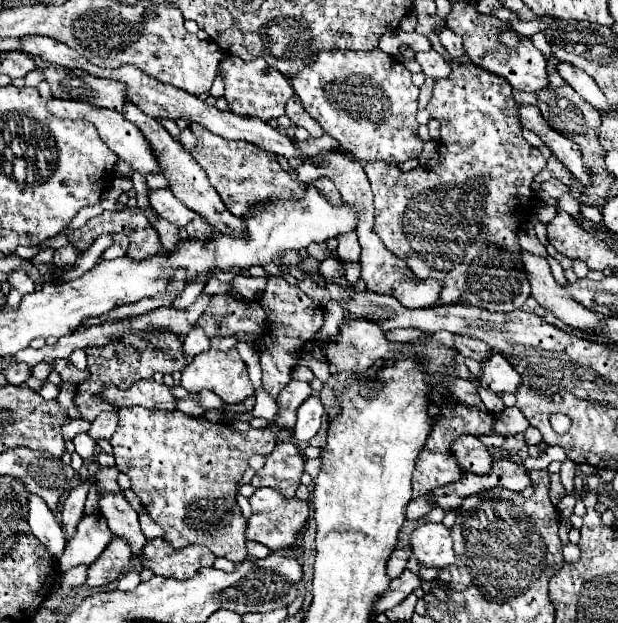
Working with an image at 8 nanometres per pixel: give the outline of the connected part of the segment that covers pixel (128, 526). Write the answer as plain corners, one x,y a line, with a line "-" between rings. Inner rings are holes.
100,493
98,497
98,505
100,505
100,513
102,517
106,517
108,527
114,535
118,537
126,537
126,541
130,541
130,547
134,549
134,555
142,553
140,549
146,543
146,537
140,529
138,523
138,513
132,509
132,505
126,501
124,493

